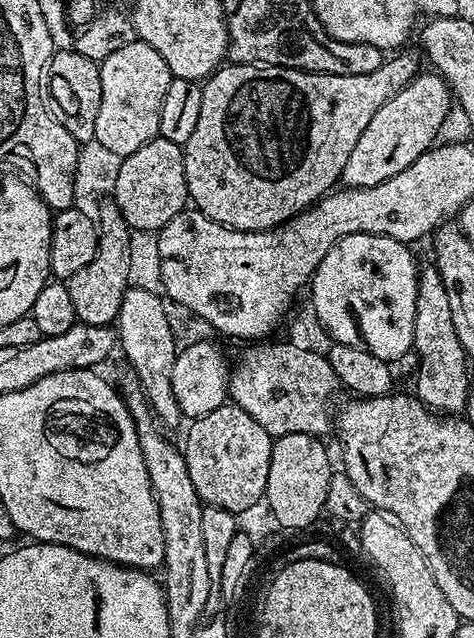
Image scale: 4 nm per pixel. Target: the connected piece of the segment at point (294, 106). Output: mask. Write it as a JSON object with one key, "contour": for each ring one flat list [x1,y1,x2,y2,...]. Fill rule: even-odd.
{"contour":[[407,52,388,57,381,68,361,76,312,74,284,66,220,66,202,83,201,113,197,115,193,136,182,147,190,205,209,216,209,220,234,230,274,230,318,202,342,179,345,160,349,160,377,108,385,100,393,100,420,73,418,60,403,53]]}

